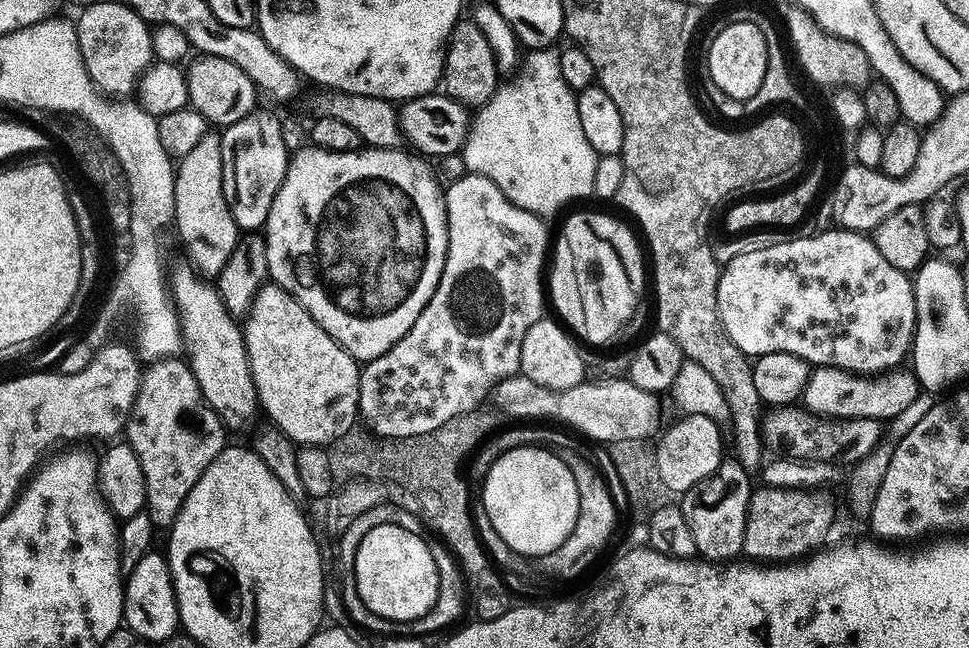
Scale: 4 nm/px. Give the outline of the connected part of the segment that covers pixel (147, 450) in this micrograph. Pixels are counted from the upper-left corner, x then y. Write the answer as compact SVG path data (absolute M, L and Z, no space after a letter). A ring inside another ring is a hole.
M183 359L157 360L143 369L136 405L126 425L126 440L142 462L146 511L157 529L171 529L190 490L194 490L194 482L226 447L224 432L224 421L206 402L191 367Z

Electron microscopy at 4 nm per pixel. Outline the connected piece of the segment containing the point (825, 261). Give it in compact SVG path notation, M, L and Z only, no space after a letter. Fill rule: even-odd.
M847 230L819 231L812 237L786 238L780 245L772 245L766 250L738 254L729 264L723 265L718 282L718 314L734 346L741 348L750 358L771 352L785 352L802 358L809 366L841 368L844 372L857 374L884 374L899 369L903 365L900 363L903 360L905 363L909 355L916 334L916 293L909 273L898 270L898 266L890 266L890 262L882 258L875 239Z

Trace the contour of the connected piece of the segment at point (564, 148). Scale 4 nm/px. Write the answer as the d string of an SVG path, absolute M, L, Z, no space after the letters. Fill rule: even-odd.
M529 51L522 71L512 79L516 78L509 84L501 83L496 93L477 111L480 113L477 116L475 113L462 157L469 173L490 178L490 182L494 182L494 186L498 186L498 190L502 190L502 194L514 202L514 206L532 212L535 216L549 218L563 204L580 200L583 196L592 196L594 166L598 157L594 146L586 142L582 121L578 119L577 93L566 86L566 78L562 78L560 69L560 57L555 51Z

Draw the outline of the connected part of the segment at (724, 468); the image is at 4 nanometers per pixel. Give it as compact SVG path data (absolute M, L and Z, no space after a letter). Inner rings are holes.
M725 458L721 460L714 474L702 478L702 482L690 486L690 490L686 490L679 497L678 507L694 536L697 553L705 561L732 562L741 555L748 503L754 491L753 484L748 482L748 476L749 471L735 458Z

